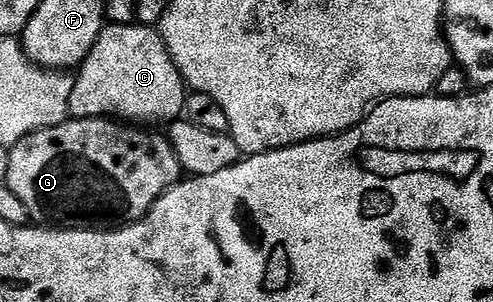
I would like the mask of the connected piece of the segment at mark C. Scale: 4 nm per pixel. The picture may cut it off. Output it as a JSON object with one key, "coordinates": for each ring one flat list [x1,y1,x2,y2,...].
{"coordinates":[[104,25,103,30,97,36,97,44,93,44,93,48,89,52,89,56,83,61,82,66,78,67,77,73,74,75,75,87,73,88,73,96,71,97,71,118,109,118,112,120,122,120,127,124,142,124,147,128,159,128,164,124,170,124,184,117,187,108,187,95,189,87,183,81,181,72,177,68,177,64,173,64,173,60,167,51,167,45,162,34,153,26,113,26]]}

